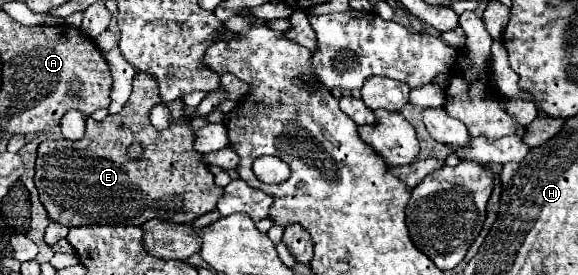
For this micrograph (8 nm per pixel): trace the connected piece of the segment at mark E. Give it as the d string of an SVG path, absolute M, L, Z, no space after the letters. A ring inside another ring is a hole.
M139 72L133 78L133 92L125 108L109 116L103 122L87 120L87 132L81 140L55 140L55 142L41 142L37 150L37 172L35 172L35 186L39 190L39 200L45 206L47 218L51 222L63 224L67 228L89 226L89 224L131 224L143 226L147 220L157 218L173 224L189 224L197 216L211 212L223 194L223 188L217 188L213 182L213 174L209 172L207 164L201 162L201 154L193 150L193 130L187 122L187 114L183 112L183 100L175 100L165 104L171 110L171 124L165 130L157 130L149 114L153 106L161 104L159 86L155 84L153 76ZM133 142L141 142L145 146L141 160L127 158L127 148Z

